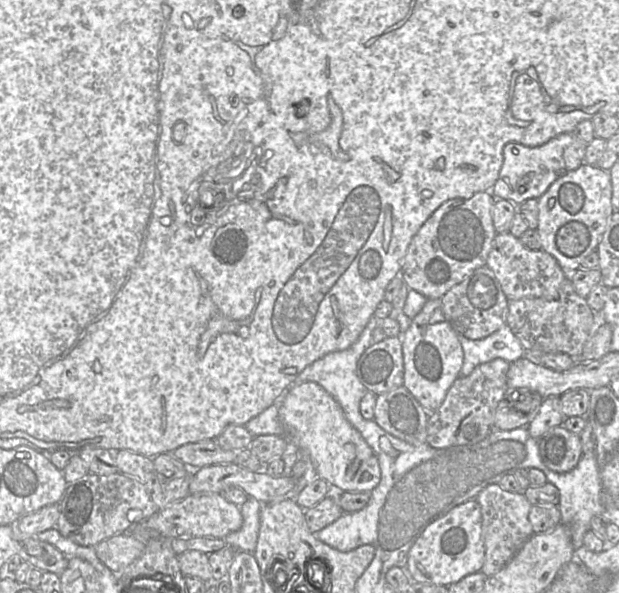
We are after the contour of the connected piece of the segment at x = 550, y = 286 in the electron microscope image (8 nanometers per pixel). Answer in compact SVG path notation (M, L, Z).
M511 233L497 234L493 240L486 266L493 272L509 301L528 297L557 299L559 288L567 278L557 260L544 250L531 250Z

